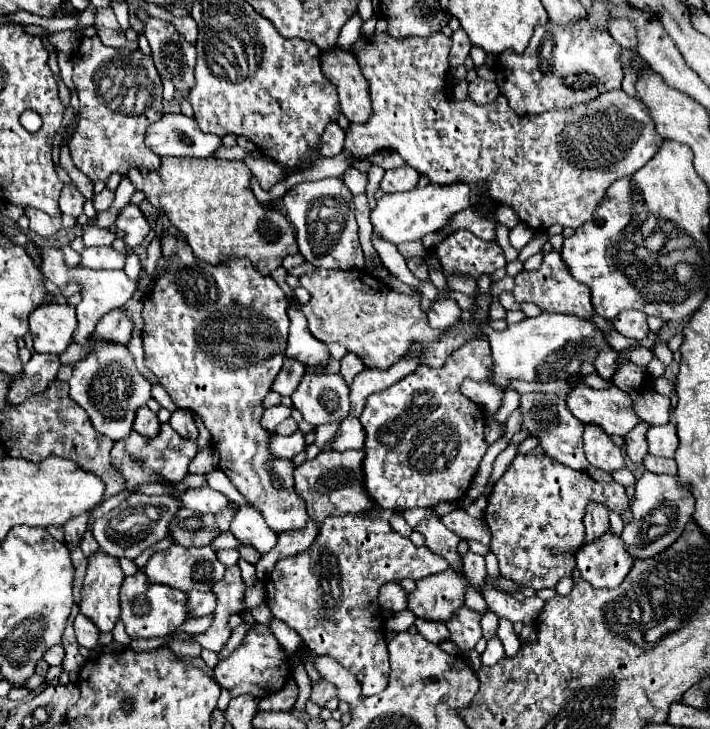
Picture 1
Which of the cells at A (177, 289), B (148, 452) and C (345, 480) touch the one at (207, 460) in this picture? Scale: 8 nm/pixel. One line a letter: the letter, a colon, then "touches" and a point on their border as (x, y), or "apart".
A: touches (219, 455)
B: touches (192, 460)
C: apart

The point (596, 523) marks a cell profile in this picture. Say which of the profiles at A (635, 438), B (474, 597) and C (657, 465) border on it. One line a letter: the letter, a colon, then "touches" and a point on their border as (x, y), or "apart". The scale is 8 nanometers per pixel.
A: apart
B: apart
C: apart

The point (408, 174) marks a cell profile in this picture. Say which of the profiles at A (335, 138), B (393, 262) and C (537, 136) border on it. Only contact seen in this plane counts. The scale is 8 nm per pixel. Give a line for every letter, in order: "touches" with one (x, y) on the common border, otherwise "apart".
A: apart
B: apart
C: touches (413, 168)

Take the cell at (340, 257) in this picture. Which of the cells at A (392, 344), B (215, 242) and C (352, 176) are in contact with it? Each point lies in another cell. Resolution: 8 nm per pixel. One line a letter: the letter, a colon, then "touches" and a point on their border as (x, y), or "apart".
A: touches (339, 270)
B: touches (295, 232)
C: touches (346, 186)

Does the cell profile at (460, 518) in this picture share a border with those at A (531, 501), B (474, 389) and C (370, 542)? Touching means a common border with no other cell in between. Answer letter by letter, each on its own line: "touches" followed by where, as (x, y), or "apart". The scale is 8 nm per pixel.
A: touches (489, 530)
B: apart
C: apart

